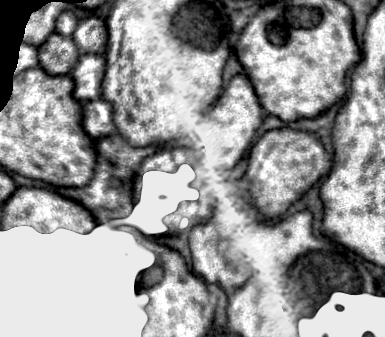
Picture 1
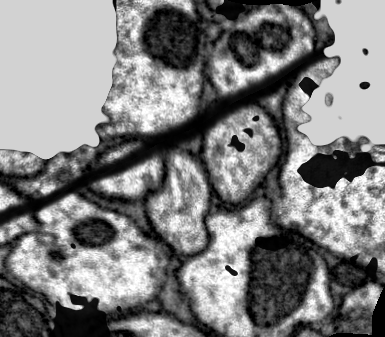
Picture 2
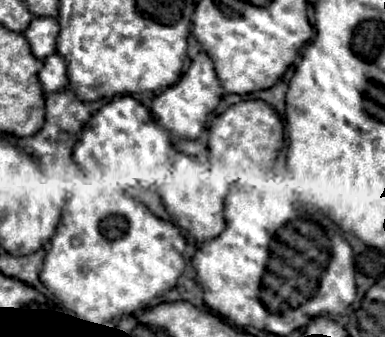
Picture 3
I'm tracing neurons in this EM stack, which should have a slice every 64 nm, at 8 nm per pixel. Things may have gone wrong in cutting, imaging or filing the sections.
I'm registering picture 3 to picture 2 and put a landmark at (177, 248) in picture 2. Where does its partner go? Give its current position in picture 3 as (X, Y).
(192, 235)

